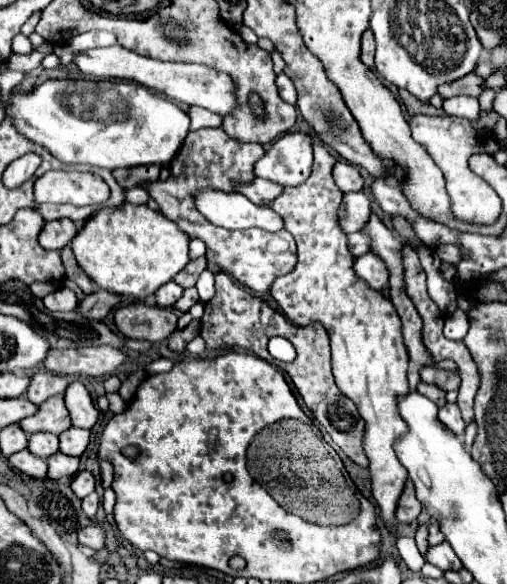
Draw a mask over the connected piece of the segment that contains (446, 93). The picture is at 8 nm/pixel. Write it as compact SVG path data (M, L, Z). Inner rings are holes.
M470 73L458 81L452 81L452 83L446 83L446 85L440 85L438 87L438 93L442 99L448 99L448 97L454 97L454 95L472 95L472 97L478 97L482 93L482 83L484 79L480 79L478 75Z

